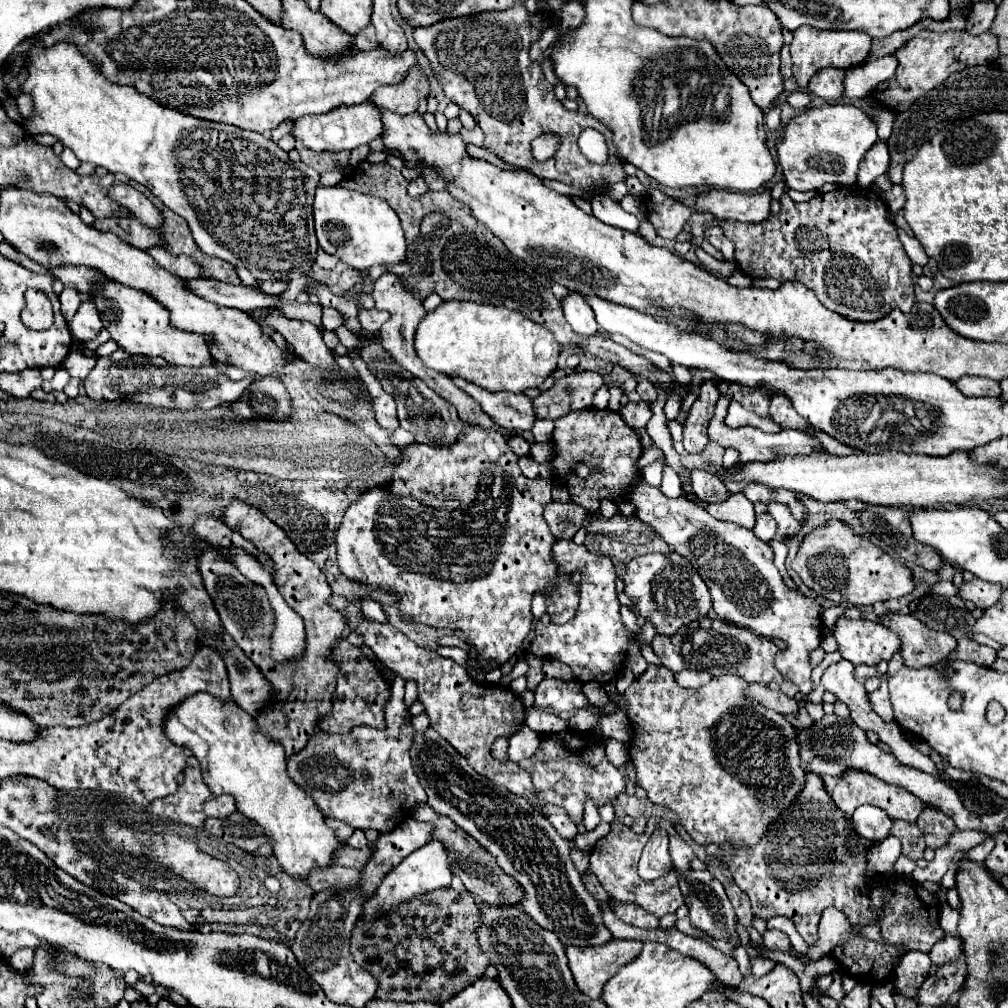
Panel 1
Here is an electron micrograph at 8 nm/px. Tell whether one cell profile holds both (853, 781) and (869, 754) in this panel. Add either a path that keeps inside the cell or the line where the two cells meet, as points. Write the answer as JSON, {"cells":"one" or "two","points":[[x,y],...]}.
{"cells":"two","points":[[823,777],[828,775],[834,778],[843,778],[849,771],[860,771],[874,776],[875,779],[882,780],[883,783],[893,784],[911,792]]}

